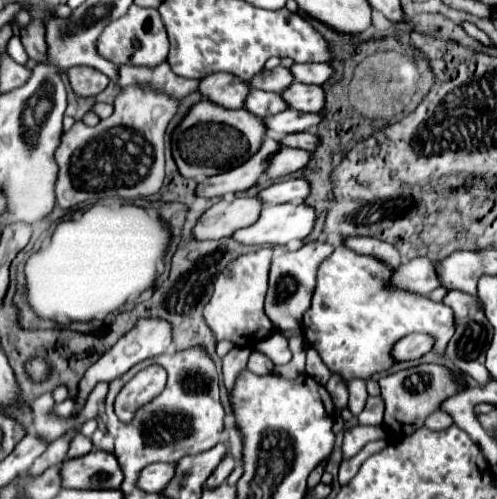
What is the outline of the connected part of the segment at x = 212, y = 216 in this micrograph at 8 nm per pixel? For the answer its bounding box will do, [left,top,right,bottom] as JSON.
[192,196,262,240]

